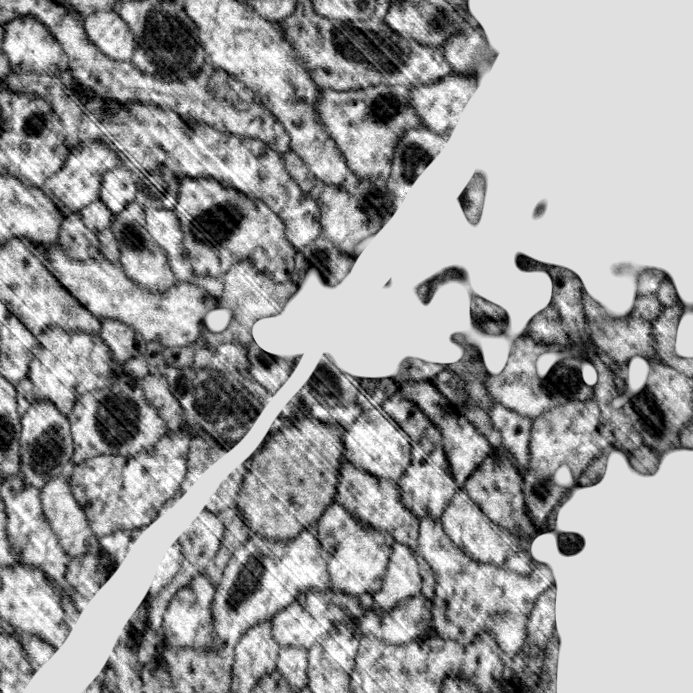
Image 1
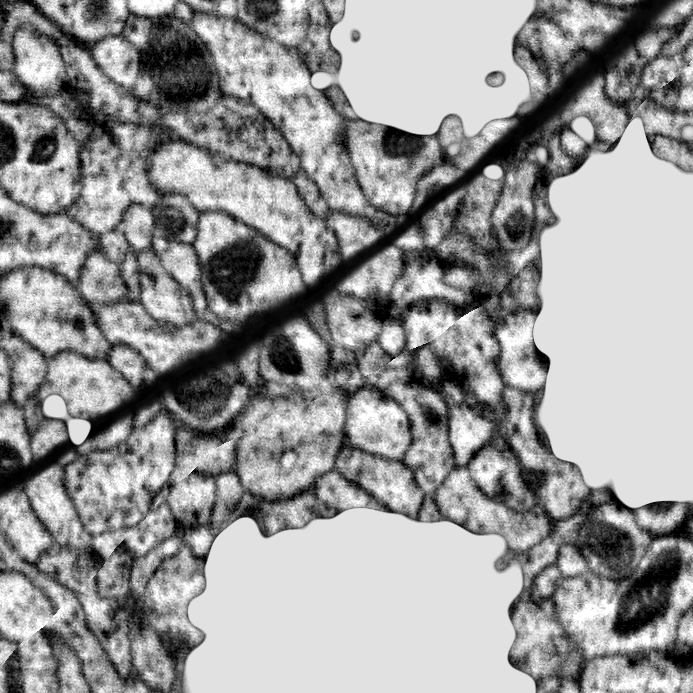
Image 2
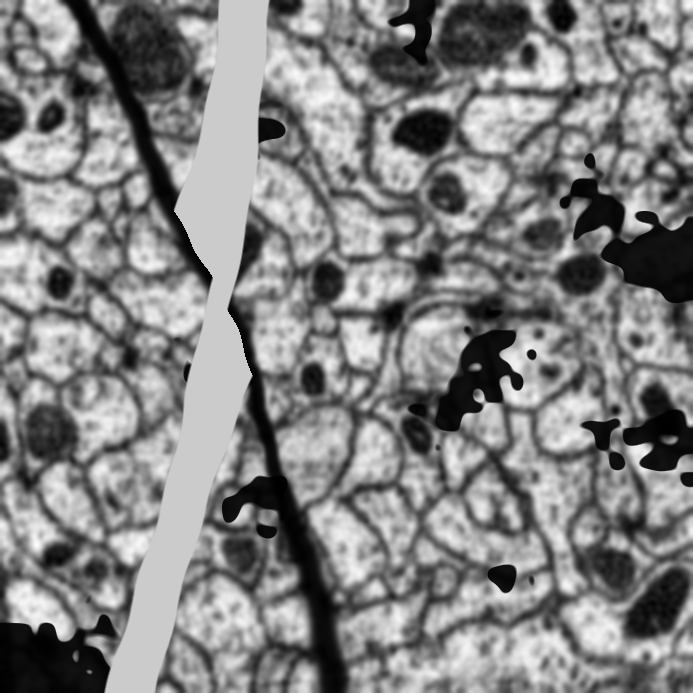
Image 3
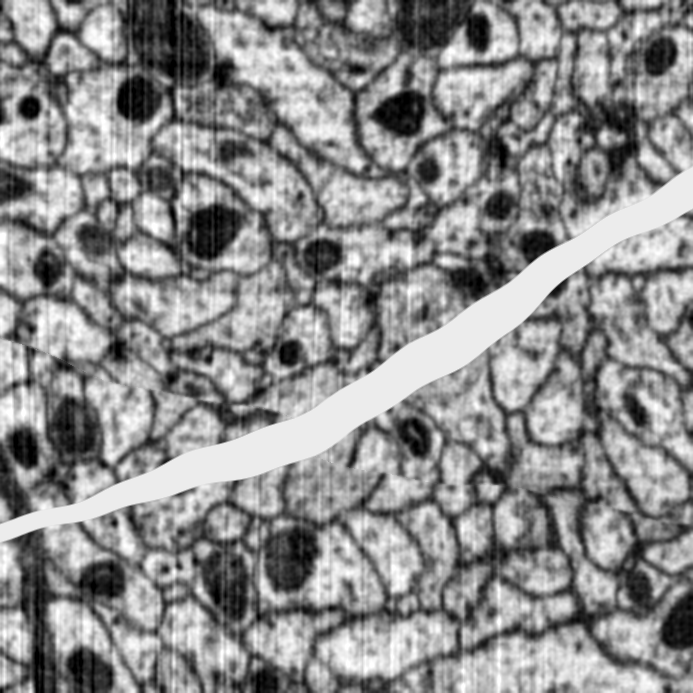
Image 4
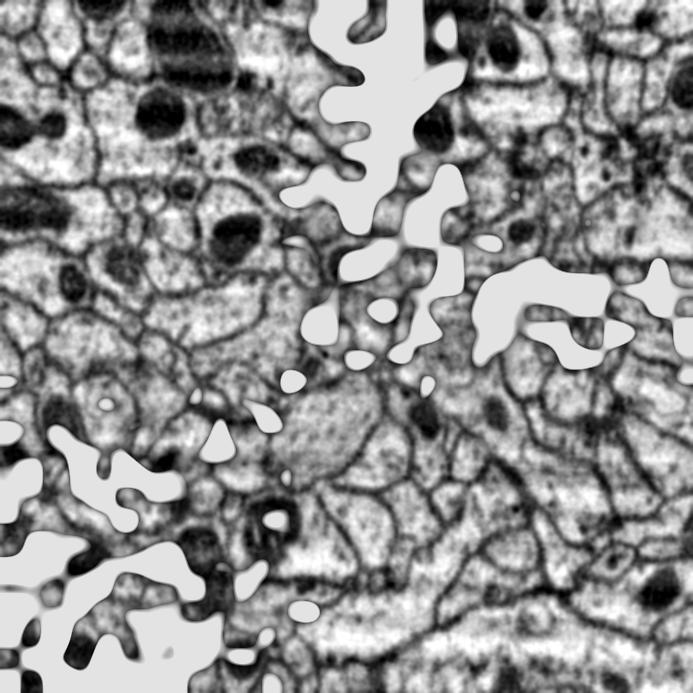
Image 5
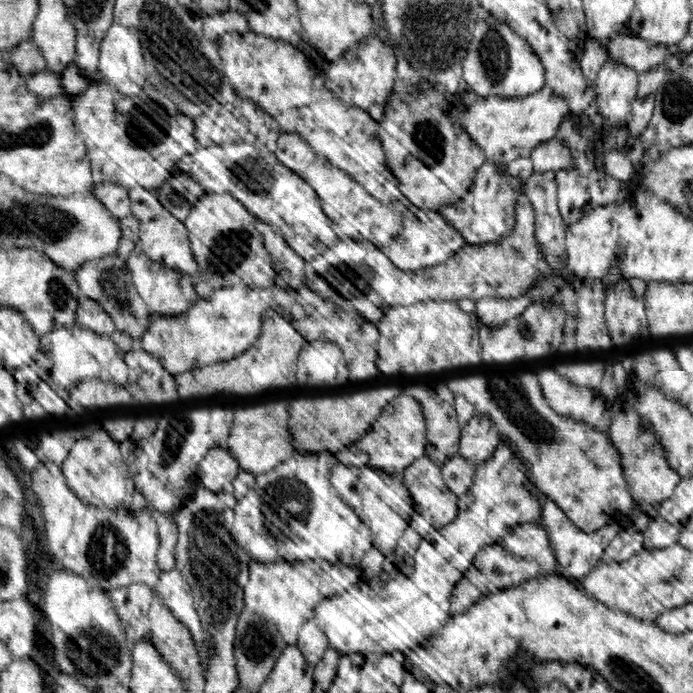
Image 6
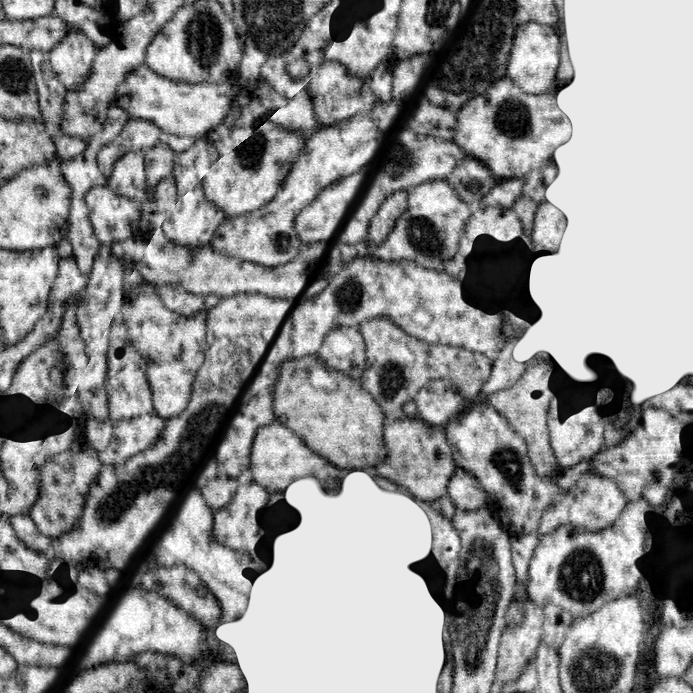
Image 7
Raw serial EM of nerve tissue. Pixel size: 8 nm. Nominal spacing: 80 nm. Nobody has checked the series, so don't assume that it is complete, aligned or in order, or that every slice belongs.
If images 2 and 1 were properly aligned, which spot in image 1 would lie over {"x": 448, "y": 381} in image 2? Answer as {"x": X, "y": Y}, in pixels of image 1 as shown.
{"x": 451, "y": 401}

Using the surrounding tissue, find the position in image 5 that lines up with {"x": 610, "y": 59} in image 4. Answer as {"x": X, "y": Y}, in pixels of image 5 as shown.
{"x": 641, "y": 90}

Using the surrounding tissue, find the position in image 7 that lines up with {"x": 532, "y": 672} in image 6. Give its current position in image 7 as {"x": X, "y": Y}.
{"x": 145, "y": 682}

